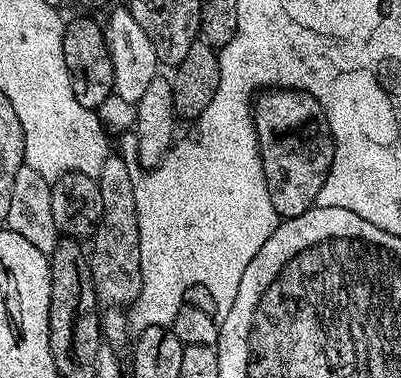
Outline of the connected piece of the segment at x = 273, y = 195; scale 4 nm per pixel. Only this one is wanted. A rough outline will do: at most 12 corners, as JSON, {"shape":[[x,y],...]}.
{"shape":[[264,90],[252,121],[281,218],[317,203],[335,146],[310,94]]}

